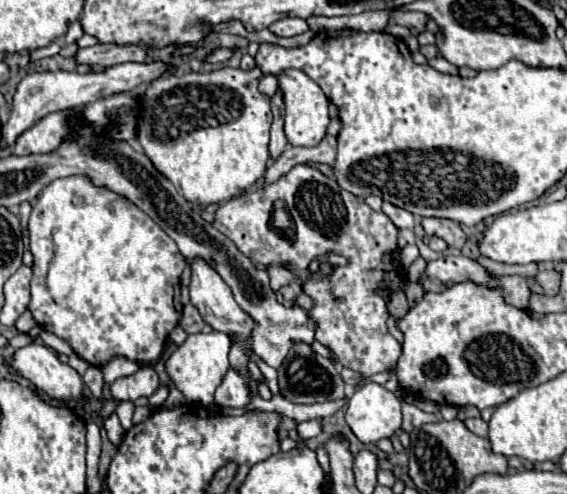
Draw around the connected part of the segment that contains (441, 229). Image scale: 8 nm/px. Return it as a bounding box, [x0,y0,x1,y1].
[422,219,466,249]

